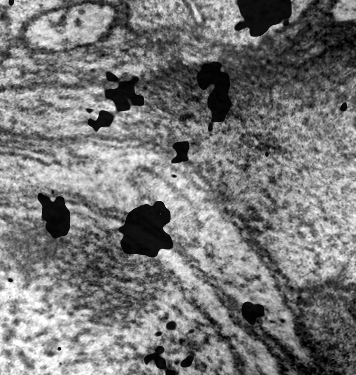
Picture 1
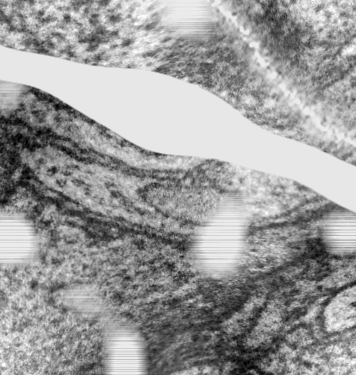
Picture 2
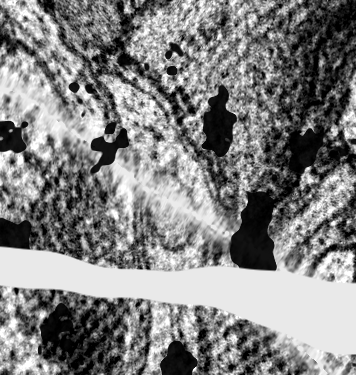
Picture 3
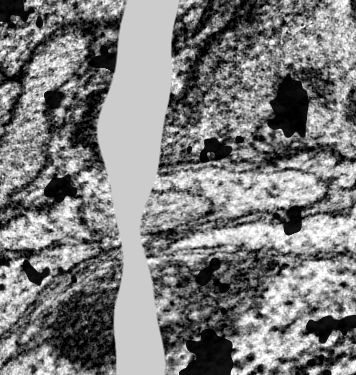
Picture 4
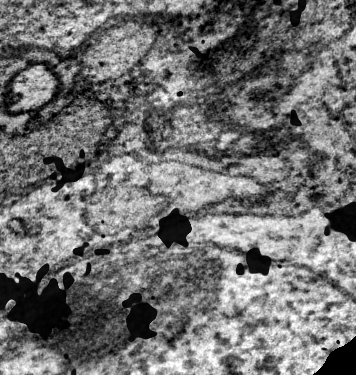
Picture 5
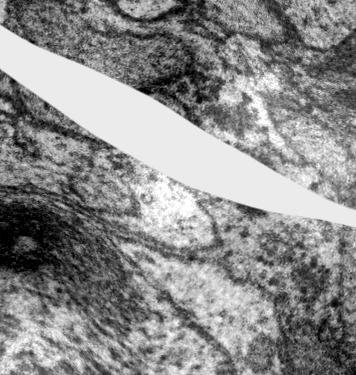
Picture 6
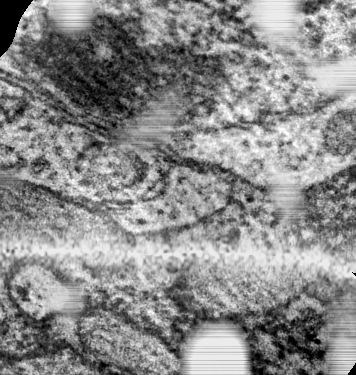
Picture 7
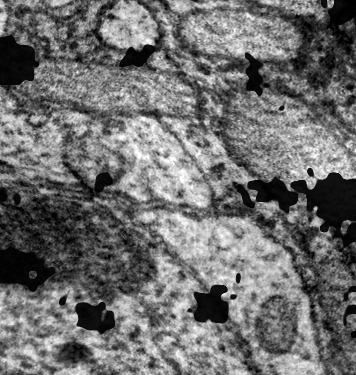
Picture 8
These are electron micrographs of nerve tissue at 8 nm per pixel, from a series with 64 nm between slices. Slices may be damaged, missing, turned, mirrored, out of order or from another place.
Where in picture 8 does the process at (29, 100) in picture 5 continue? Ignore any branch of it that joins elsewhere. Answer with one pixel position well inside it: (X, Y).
(128, 24)

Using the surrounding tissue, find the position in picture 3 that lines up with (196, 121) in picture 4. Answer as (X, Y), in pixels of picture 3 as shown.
(248, 148)

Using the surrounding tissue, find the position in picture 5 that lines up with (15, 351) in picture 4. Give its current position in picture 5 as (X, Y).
(13, 335)

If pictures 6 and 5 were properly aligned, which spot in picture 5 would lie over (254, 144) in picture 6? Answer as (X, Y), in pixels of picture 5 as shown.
(209, 132)

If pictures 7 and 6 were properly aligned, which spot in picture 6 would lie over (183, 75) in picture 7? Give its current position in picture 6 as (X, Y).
(98, 293)

